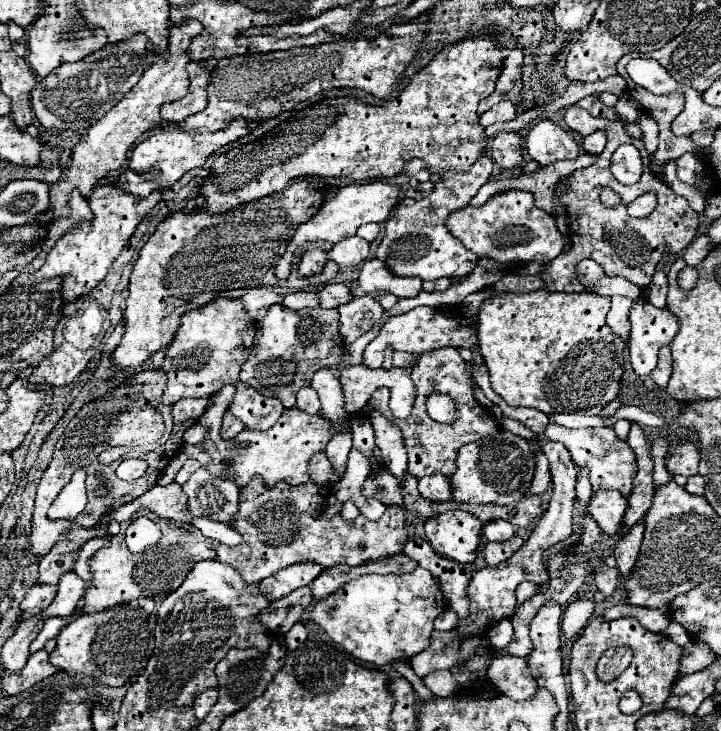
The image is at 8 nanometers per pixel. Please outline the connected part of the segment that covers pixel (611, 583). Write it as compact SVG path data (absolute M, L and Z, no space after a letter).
M602 566L602 568L596 570L594 580L596 580L598 590L600 590L606 598L610 598L612 592L616 590L616 584L618 584L618 570L616 570L616 568L606 568L606 566Z

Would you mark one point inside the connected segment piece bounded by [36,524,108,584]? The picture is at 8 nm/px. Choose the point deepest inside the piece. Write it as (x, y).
(57, 561)

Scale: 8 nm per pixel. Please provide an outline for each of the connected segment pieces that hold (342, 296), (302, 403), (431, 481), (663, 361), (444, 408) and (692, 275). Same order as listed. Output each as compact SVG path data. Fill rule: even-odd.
M326 284L316 294L320 298L322 308L338 308L340 304L344 304L352 298L350 288L344 284Z
M304 386L302 390L298 390L296 408L304 410L306 414L318 414L320 400L318 400L318 394L316 394L316 390L312 386Z
M434 474L434 476L424 476L418 480L418 490L424 498L430 498L434 502L442 502L442 500L450 500L452 492L450 492L450 480L446 476Z
M666 344L666 346L660 348L658 364L656 364L656 370L650 374L650 378L652 378L660 388L664 388L664 386L668 384L670 372L672 372L672 356L670 356L670 346Z
M430 394L428 398L428 414L430 418L434 418L436 422L452 422L456 418L454 414L456 406L454 400L442 394Z
M686 266L686 268L682 270L682 276L680 276L680 288L682 288L682 290L690 290L690 288L694 288L694 284L696 284L696 278L698 278L698 272L696 272L696 268L692 268L692 266Z

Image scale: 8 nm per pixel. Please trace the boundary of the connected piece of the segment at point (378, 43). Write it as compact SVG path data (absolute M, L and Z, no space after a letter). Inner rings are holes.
M412 24L412 32L402 32L402 34L392 34L382 32L376 38L348 38L348 40L338 40L330 44L316 44L316 46L298 46L290 50L278 50L278 52L260 52L254 56L228 56L218 60L216 68L210 72L210 84L208 84L208 106L182 120L182 124L172 124L172 128L192 132L200 128L222 128L230 124L232 120L266 120L272 118L278 112L290 110L302 100L308 100L316 92L330 90L330 88L364 88L366 92L374 94L376 98L386 98L394 90L396 76L404 72L408 62L412 60L414 52L418 50L422 42L424 26L422 24Z

